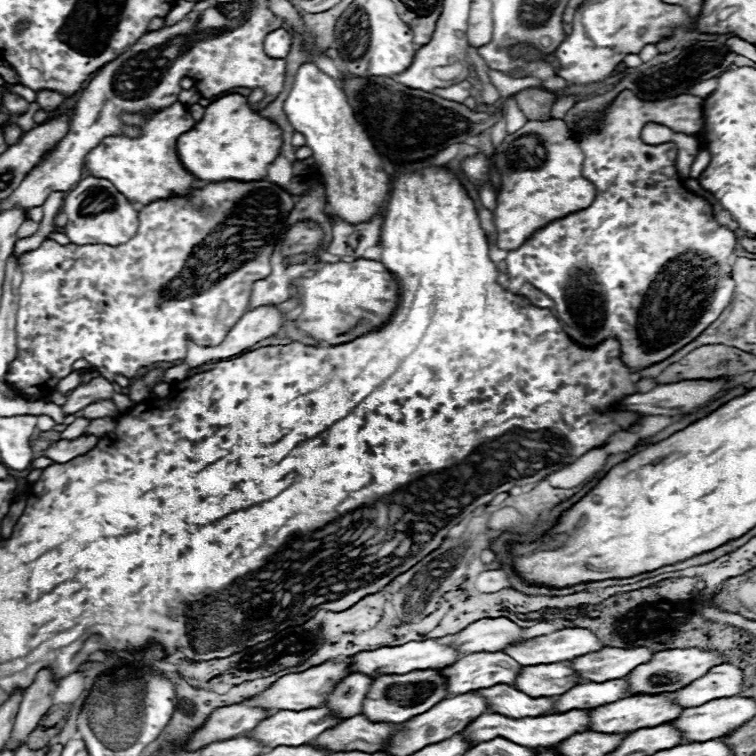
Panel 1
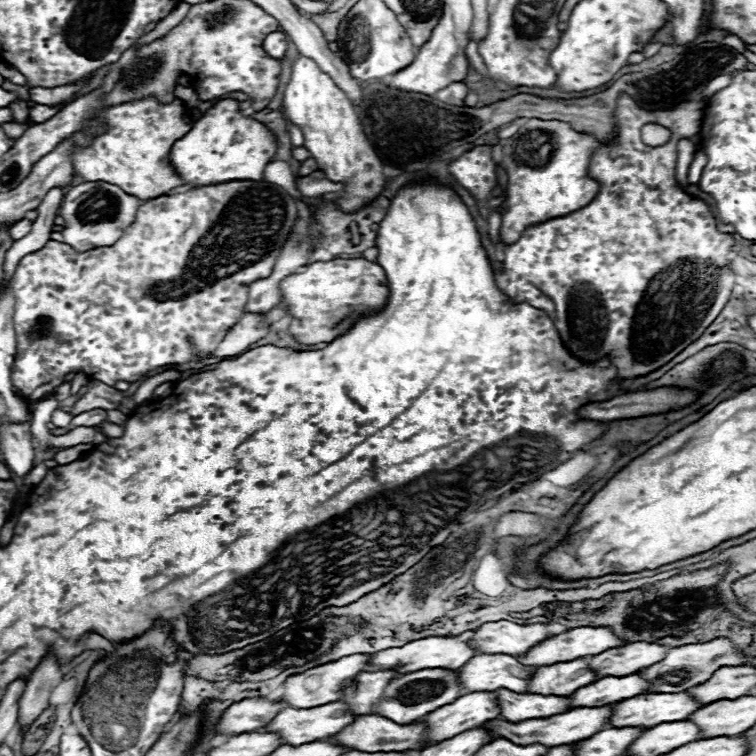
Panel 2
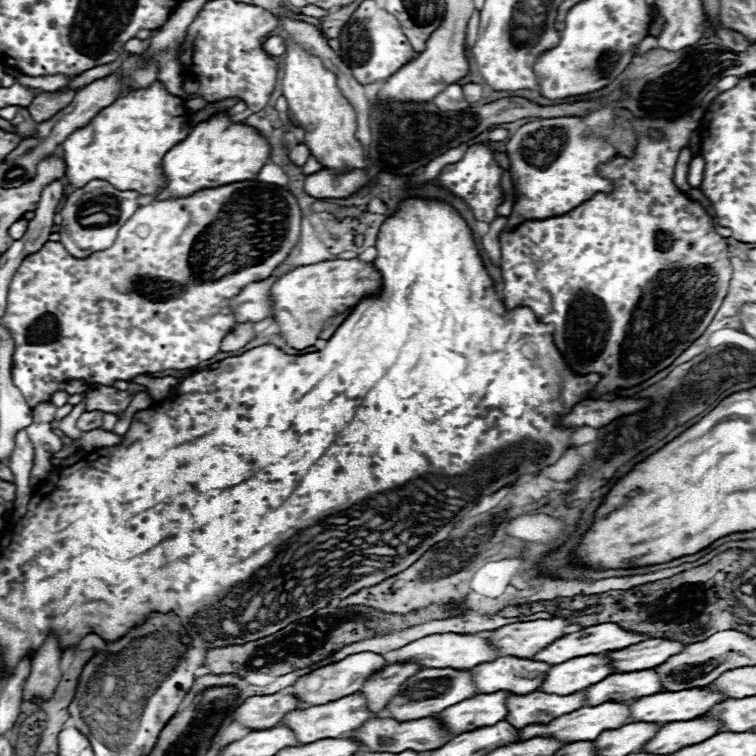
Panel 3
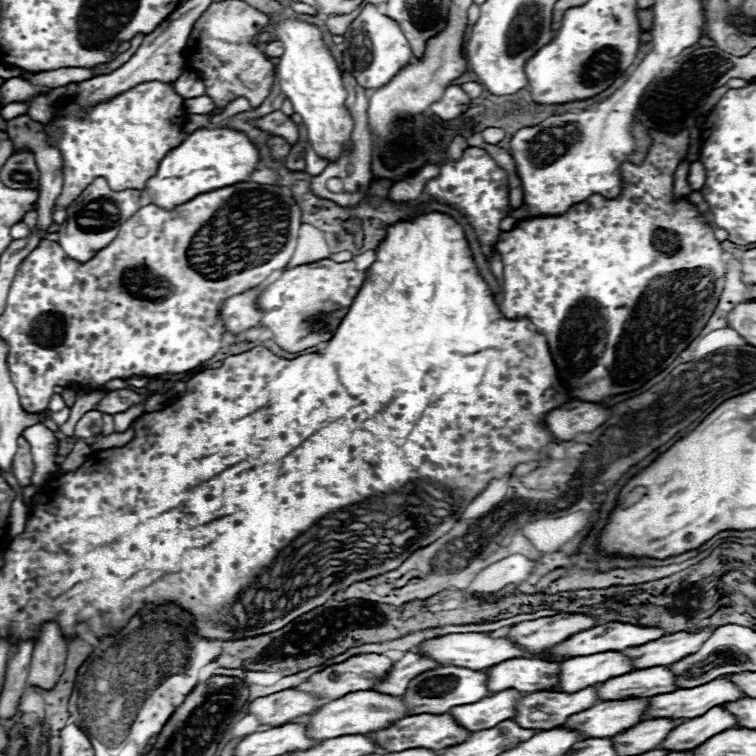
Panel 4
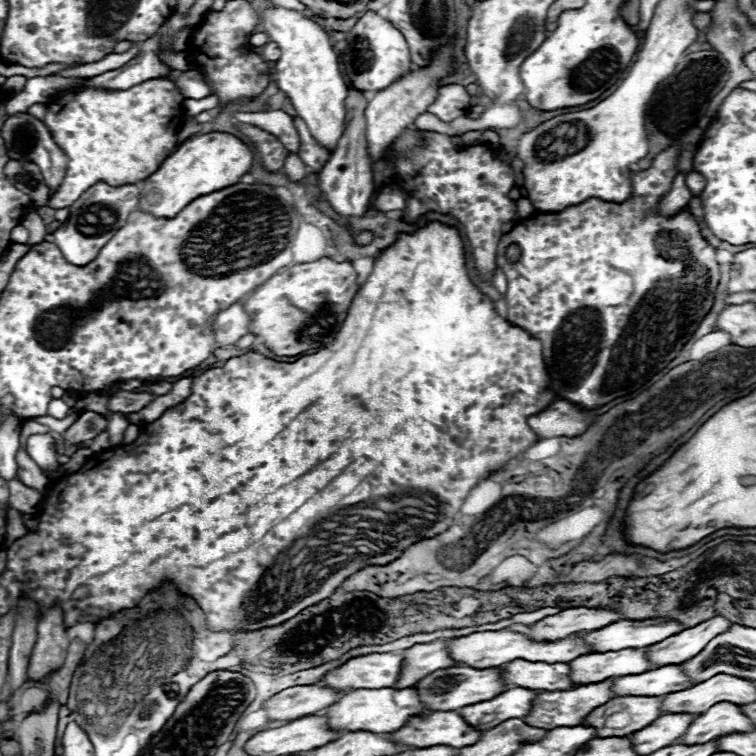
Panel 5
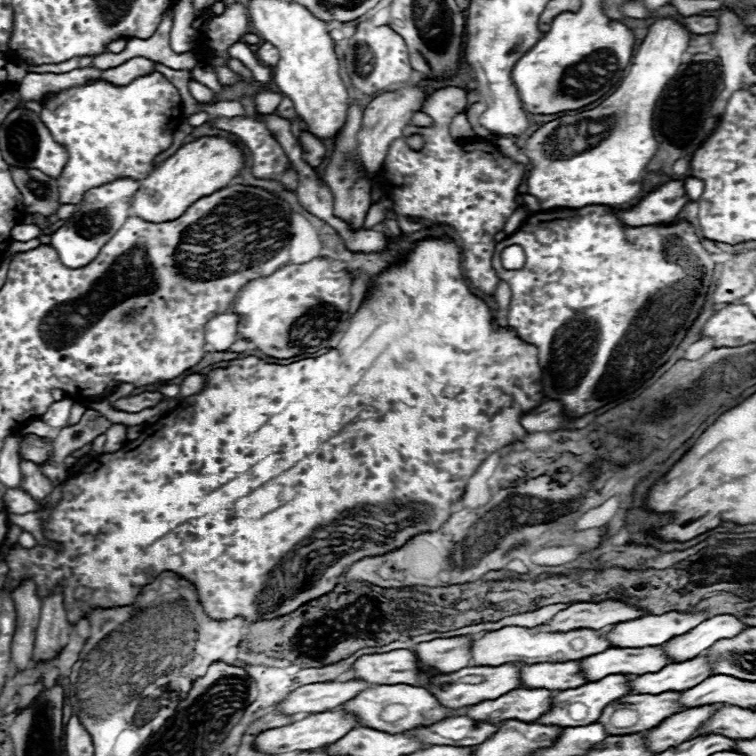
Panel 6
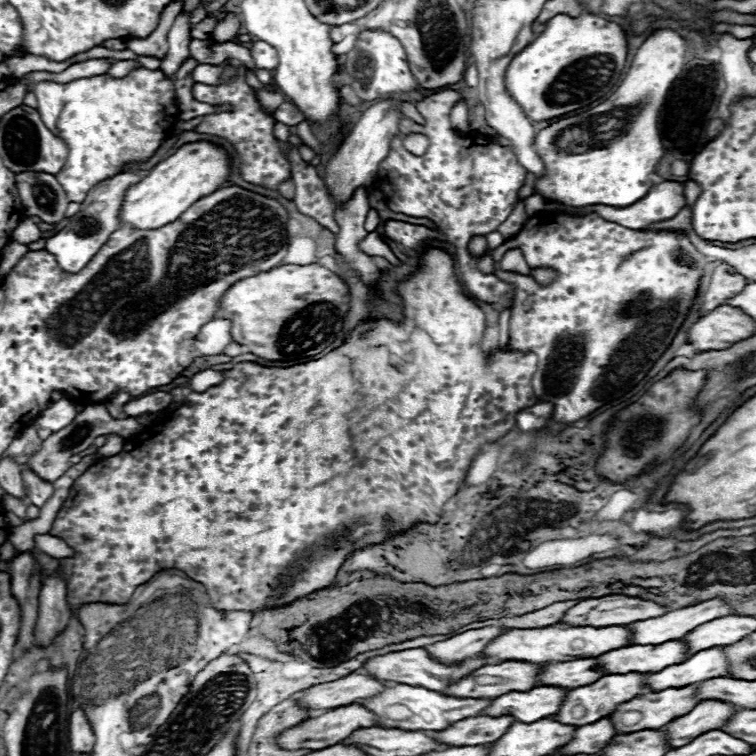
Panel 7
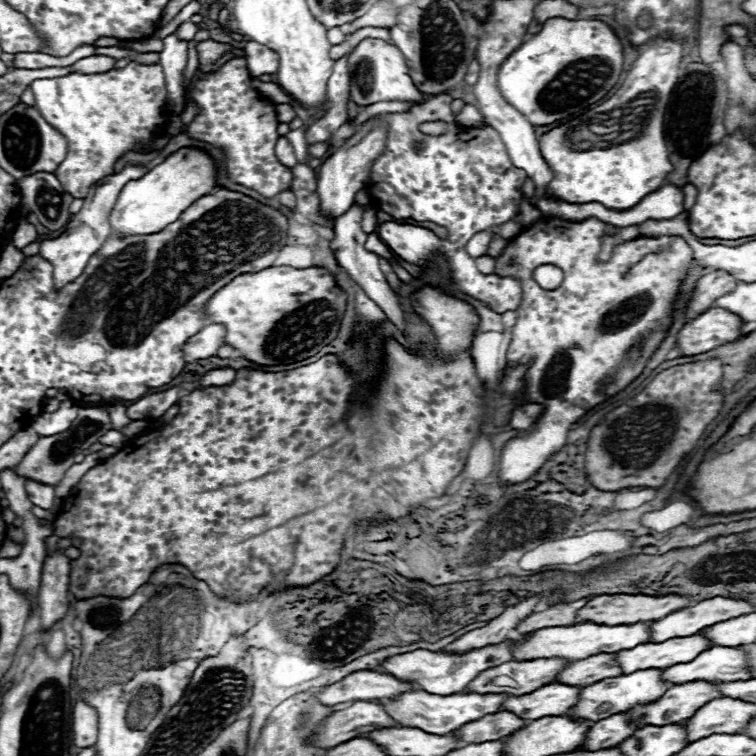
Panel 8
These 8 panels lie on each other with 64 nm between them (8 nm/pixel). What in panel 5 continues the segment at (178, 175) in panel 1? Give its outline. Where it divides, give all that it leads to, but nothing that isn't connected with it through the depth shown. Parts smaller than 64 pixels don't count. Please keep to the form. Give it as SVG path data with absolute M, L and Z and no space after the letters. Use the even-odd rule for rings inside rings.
M154 78L142 84L136 84L128 90L70 90L62 92L58 100L48 104L44 124L50 128L54 142L66 152L68 166L66 176L62 180L60 190L50 200L50 208L68 208L74 200L80 198L84 190L88 190L98 180L104 180L110 186L136 184L146 180L150 174L158 170L162 160L176 148L178 144L178 128L184 122L184 96L176 90L172 80Z

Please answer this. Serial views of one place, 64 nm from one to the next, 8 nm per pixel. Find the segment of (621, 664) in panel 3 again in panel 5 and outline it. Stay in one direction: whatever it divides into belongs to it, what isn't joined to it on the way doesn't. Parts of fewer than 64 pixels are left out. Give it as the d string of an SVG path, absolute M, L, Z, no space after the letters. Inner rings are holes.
M718 616L708 622L702 622L694 628L678 632L678 636L668 636L662 640L662 644L652 644L650 648L642 648L650 664L654 666L666 666L666 664L682 664L690 658L694 658L702 648L718 634L722 634L726 628L730 628L732 622Z

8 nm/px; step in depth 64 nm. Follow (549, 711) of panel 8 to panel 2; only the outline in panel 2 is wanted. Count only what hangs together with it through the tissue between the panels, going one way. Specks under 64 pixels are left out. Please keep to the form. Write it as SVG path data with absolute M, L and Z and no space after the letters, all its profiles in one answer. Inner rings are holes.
M470 692L454 700L454 704L444 704L430 712L430 716L422 716L416 720L426 726L422 742L442 742L464 730L472 730L486 720L492 720L500 714L496 704L496 696L490 692Z

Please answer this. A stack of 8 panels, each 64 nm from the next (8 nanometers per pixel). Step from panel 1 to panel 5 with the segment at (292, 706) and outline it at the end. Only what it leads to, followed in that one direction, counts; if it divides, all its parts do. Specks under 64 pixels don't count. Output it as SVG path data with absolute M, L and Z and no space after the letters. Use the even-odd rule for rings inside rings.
M390 652L366 654L348 660L336 670L326 672L326 676L314 684L338 688L342 692L358 688L386 688L392 686L400 674L402 656Z

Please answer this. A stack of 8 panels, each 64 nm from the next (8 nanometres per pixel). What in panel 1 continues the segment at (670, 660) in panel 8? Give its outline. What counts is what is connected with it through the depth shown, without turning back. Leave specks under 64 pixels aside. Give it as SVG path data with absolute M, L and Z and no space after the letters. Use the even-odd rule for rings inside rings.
M556 662L524 666L516 676L514 688L526 692L528 696L560 696L578 682L582 680L570 666L566 666L564 662Z

